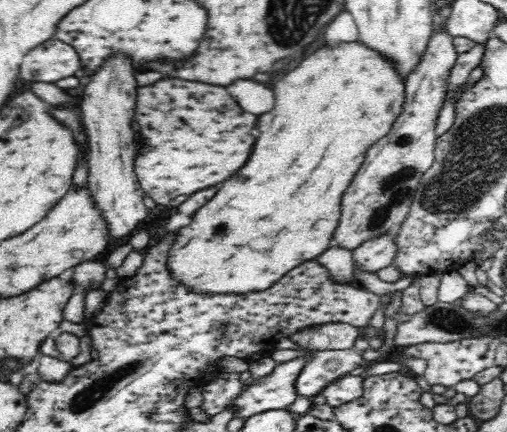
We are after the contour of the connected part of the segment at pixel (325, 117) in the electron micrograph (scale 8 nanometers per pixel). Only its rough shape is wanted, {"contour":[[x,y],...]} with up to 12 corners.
{"contour":[[360,40],[274,84],[170,273],[267,289],[332,245],[406,83]]}

